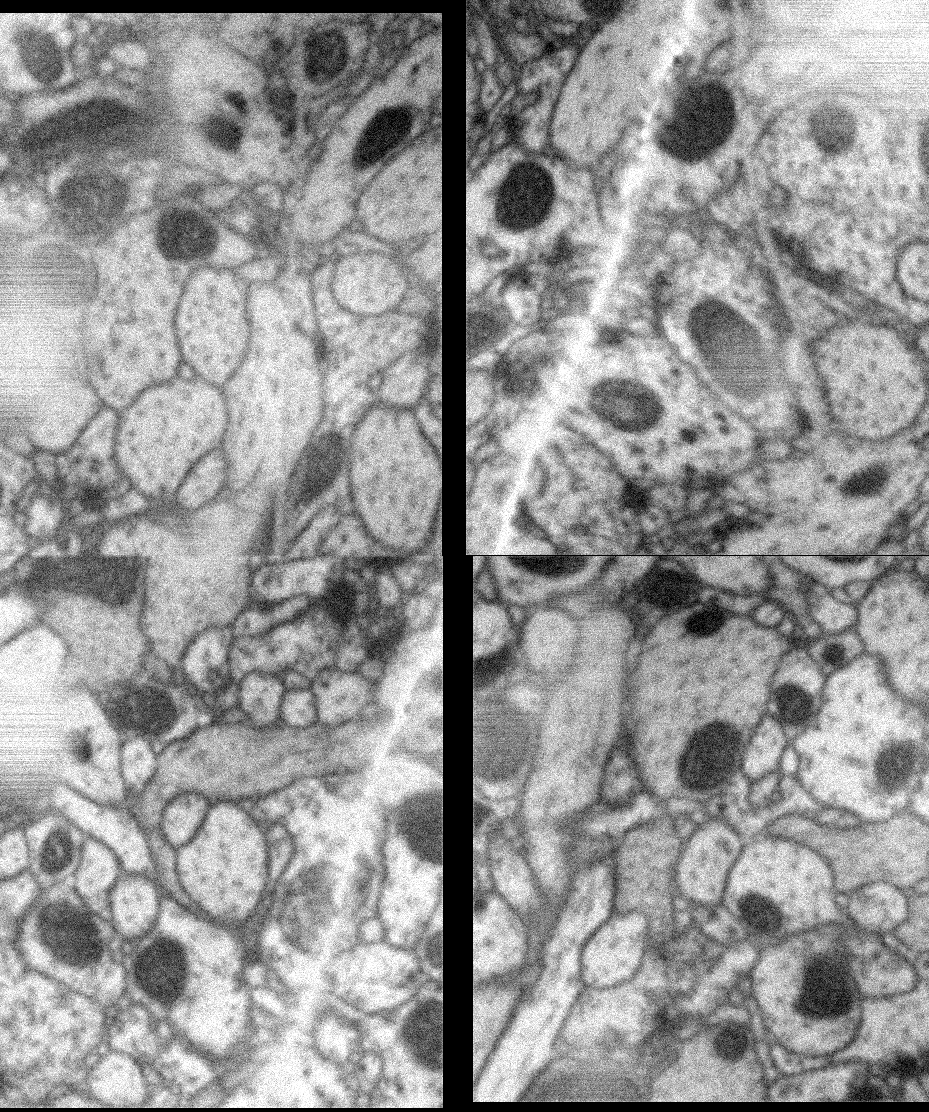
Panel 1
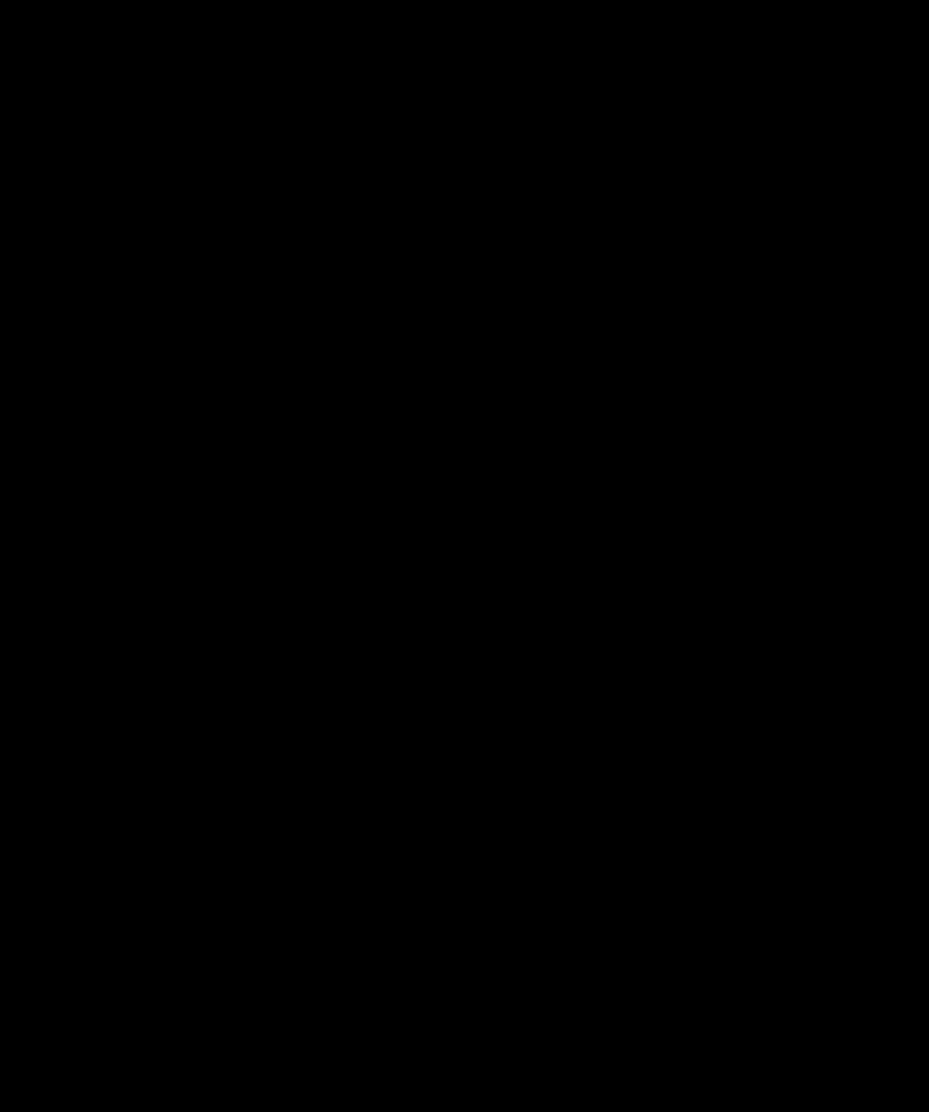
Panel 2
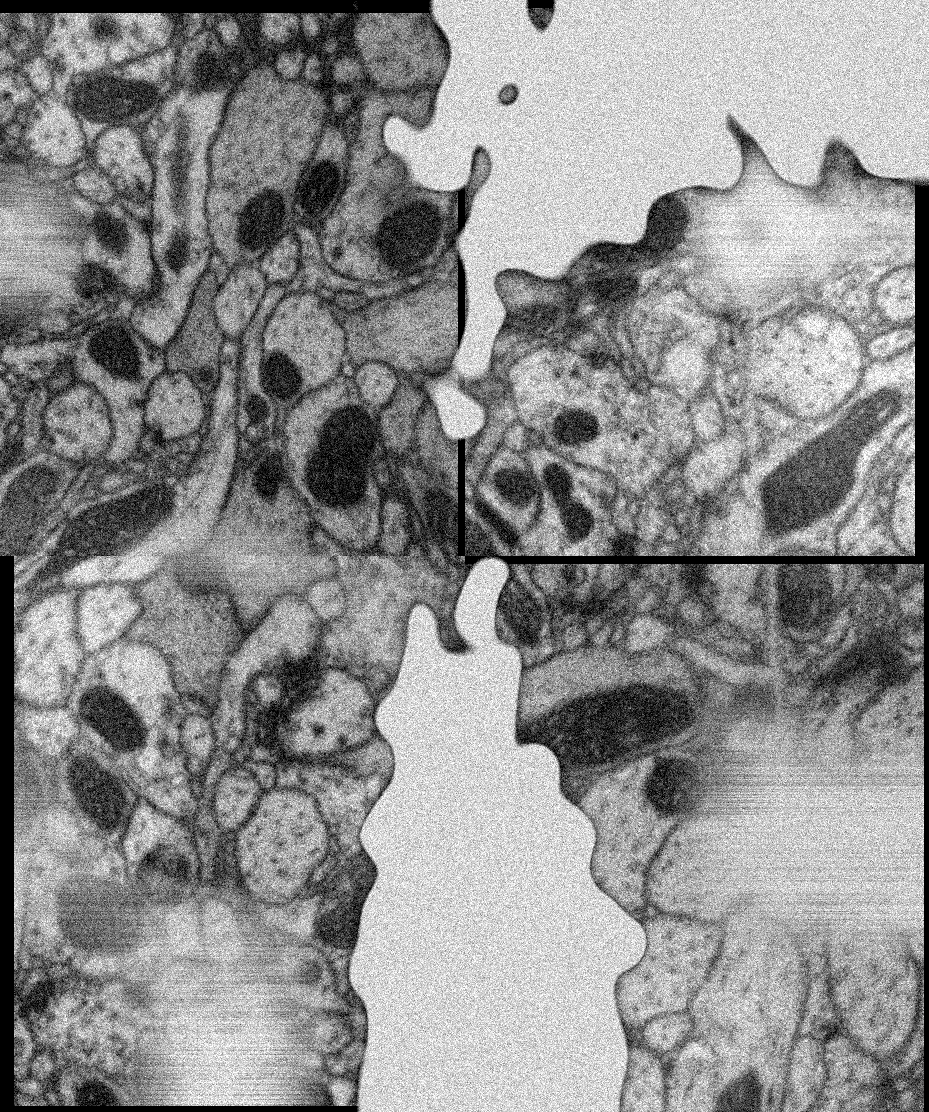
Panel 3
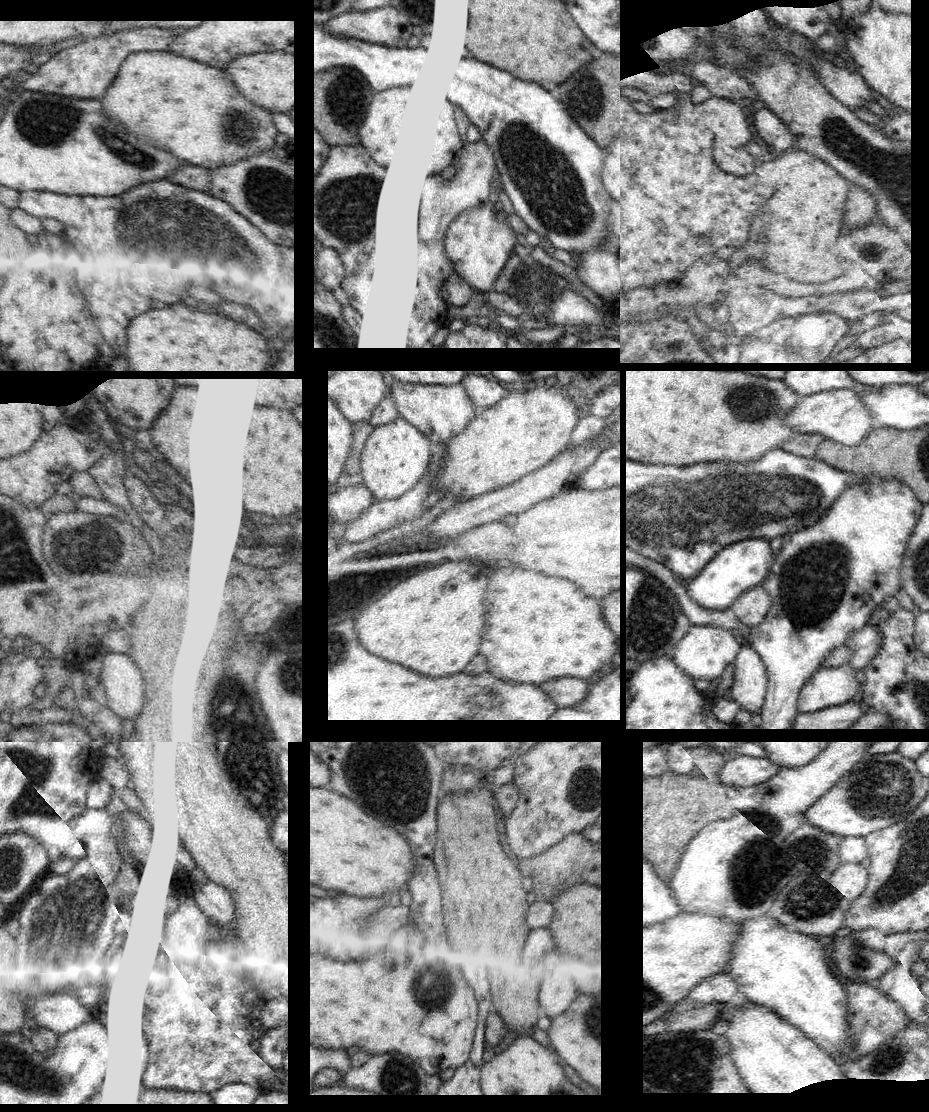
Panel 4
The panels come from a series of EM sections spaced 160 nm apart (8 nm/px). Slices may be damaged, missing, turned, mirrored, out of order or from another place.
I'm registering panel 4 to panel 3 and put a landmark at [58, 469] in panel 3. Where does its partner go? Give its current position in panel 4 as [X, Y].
[512, 265]

